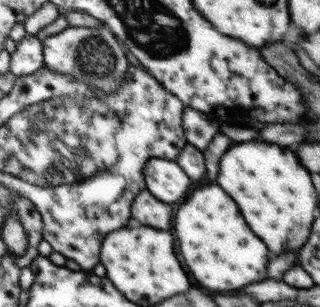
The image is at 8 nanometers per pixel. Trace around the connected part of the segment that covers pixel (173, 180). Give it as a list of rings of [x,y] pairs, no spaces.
[[[148,160],[144,174],[152,196],[166,204],[174,204],[182,200],[190,188],[190,178],[176,162],[170,160]]]

